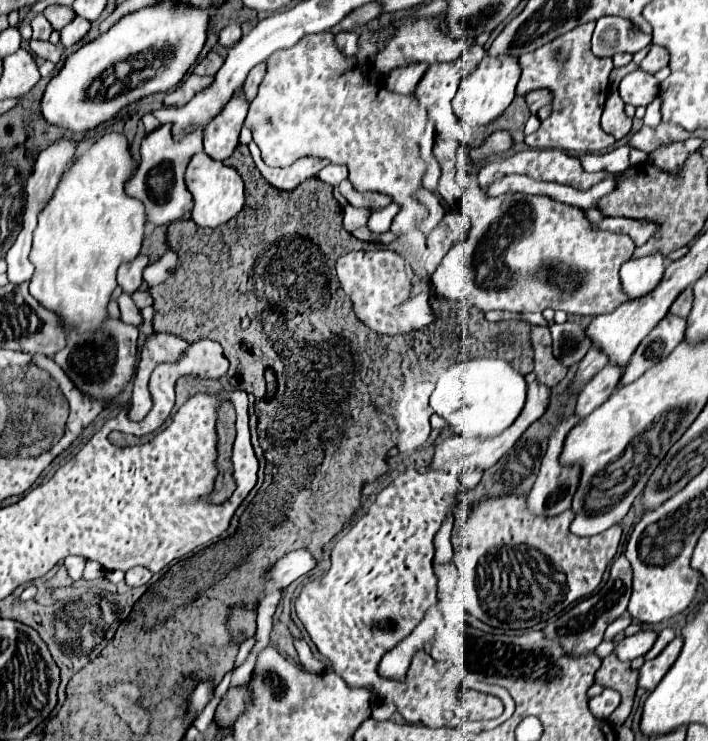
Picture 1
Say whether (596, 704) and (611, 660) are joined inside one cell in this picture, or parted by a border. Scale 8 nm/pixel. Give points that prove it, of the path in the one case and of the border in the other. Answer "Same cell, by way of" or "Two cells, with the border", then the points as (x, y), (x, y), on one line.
Two cells, with the border (605, 688), (614, 689), (615, 691), (618, 691), (621, 696), (619, 708), (608, 718), (608, 720)

